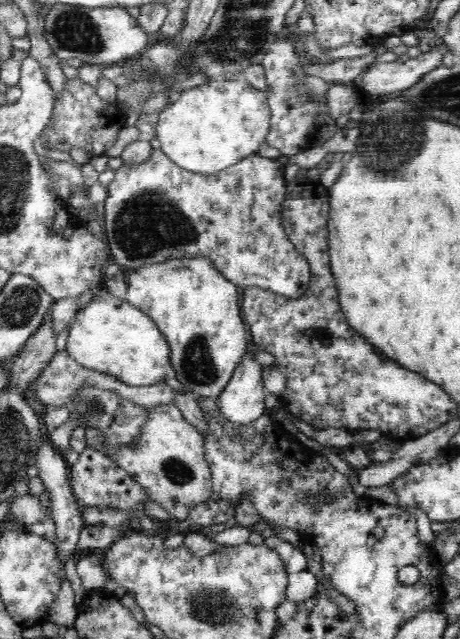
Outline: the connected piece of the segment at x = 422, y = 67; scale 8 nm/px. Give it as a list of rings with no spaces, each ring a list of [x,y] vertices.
[[[432,48],[430,52],[422,52],[418,58],[402,58],[398,62],[382,62],[372,64],[364,74],[364,92],[368,96],[386,96],[400,94],[416,86],[422,76],[442,66],[444,52]]]

